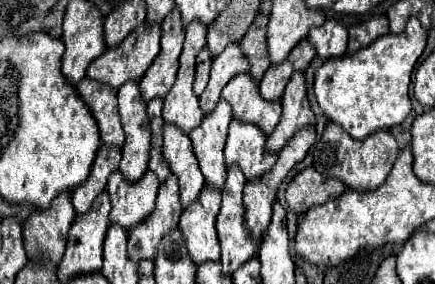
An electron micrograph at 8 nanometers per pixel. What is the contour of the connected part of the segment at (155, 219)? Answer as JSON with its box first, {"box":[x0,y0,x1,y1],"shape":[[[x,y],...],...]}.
{"box":[127,175,181,263],"shape":[[[171,175],[161,187],[157,195],[157,207],[145,223],[137,225],[133,231],[129,231],[129,243],[127,243],[127,255],[133,263],[139,263],[143,259],[155,261],[157,257],[157,245],[169,231],[175,231],[179,217],[181,217],[181,203],[177,195],[177,179]]]}

